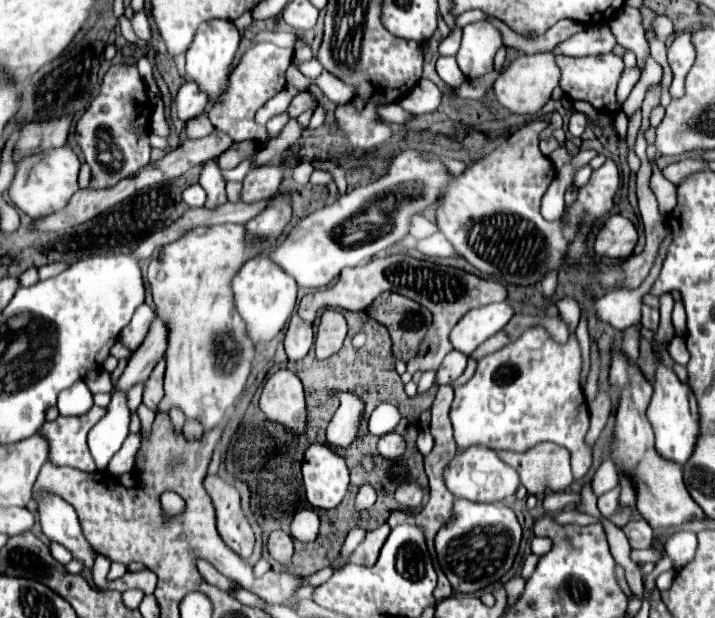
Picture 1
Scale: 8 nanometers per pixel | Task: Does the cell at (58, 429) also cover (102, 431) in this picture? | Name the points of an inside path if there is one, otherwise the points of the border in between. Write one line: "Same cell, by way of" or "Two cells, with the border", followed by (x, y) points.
Two cells, with the border (97, 470), (95, 461), (93, 460), (92, 454), (90, 453), (87, 444), (87, 436), (90, 430), (103, 418), (103, 416), (106, 415), (107, 407)

